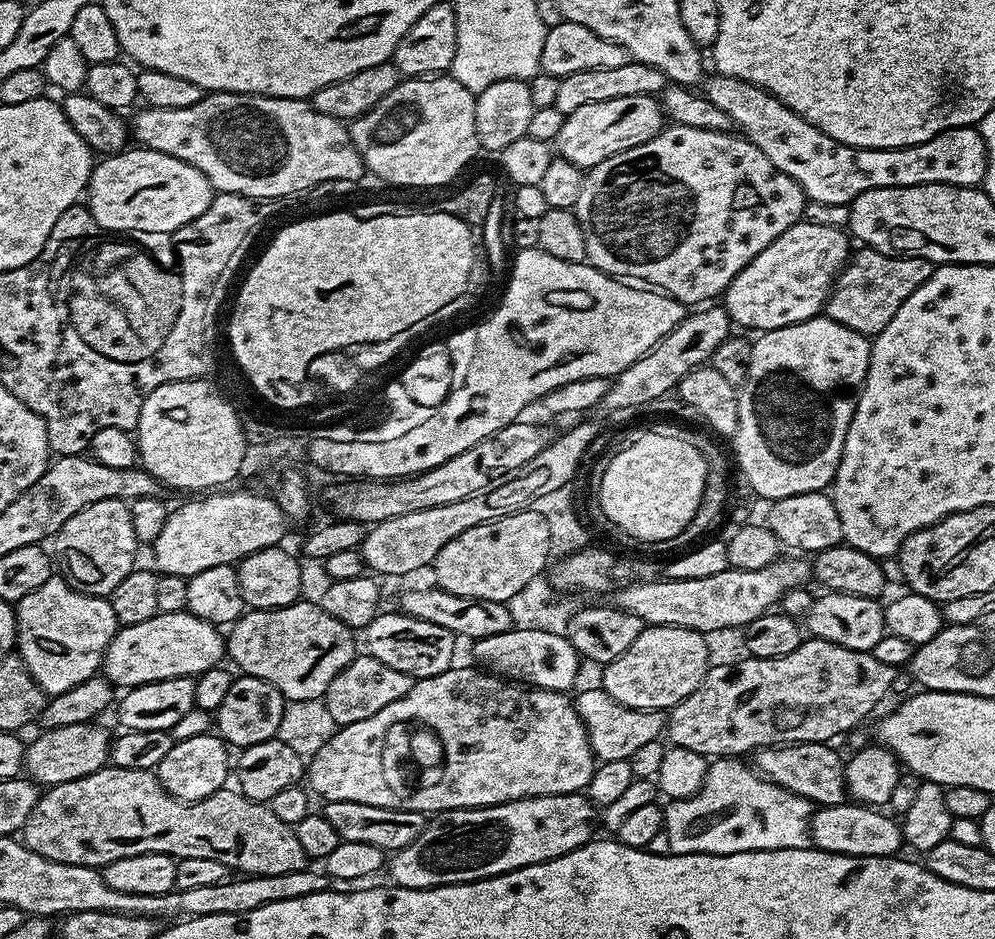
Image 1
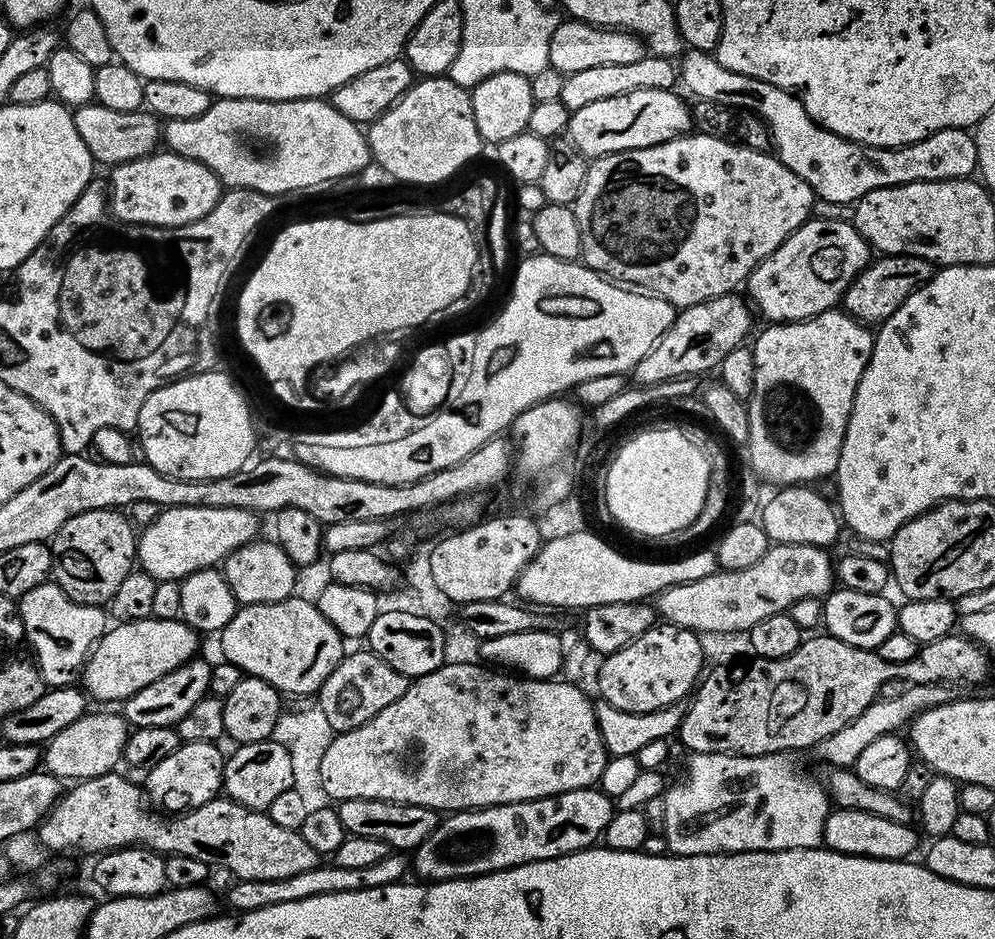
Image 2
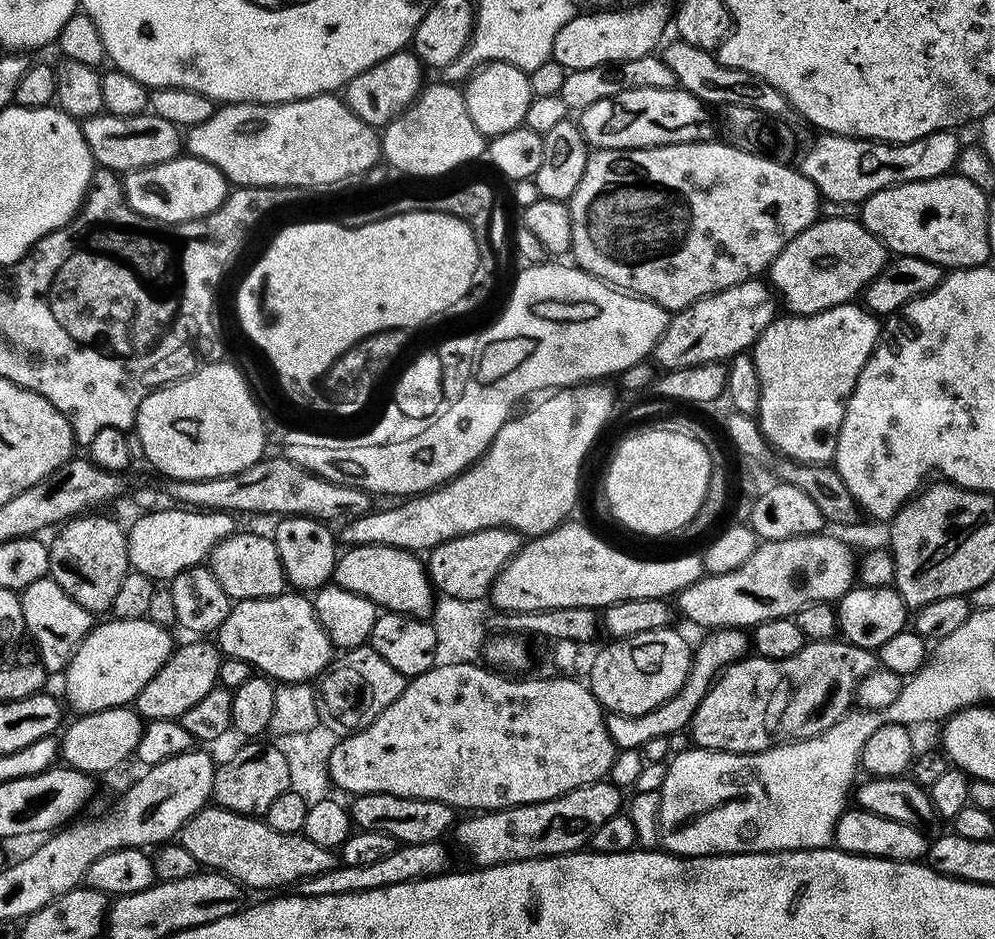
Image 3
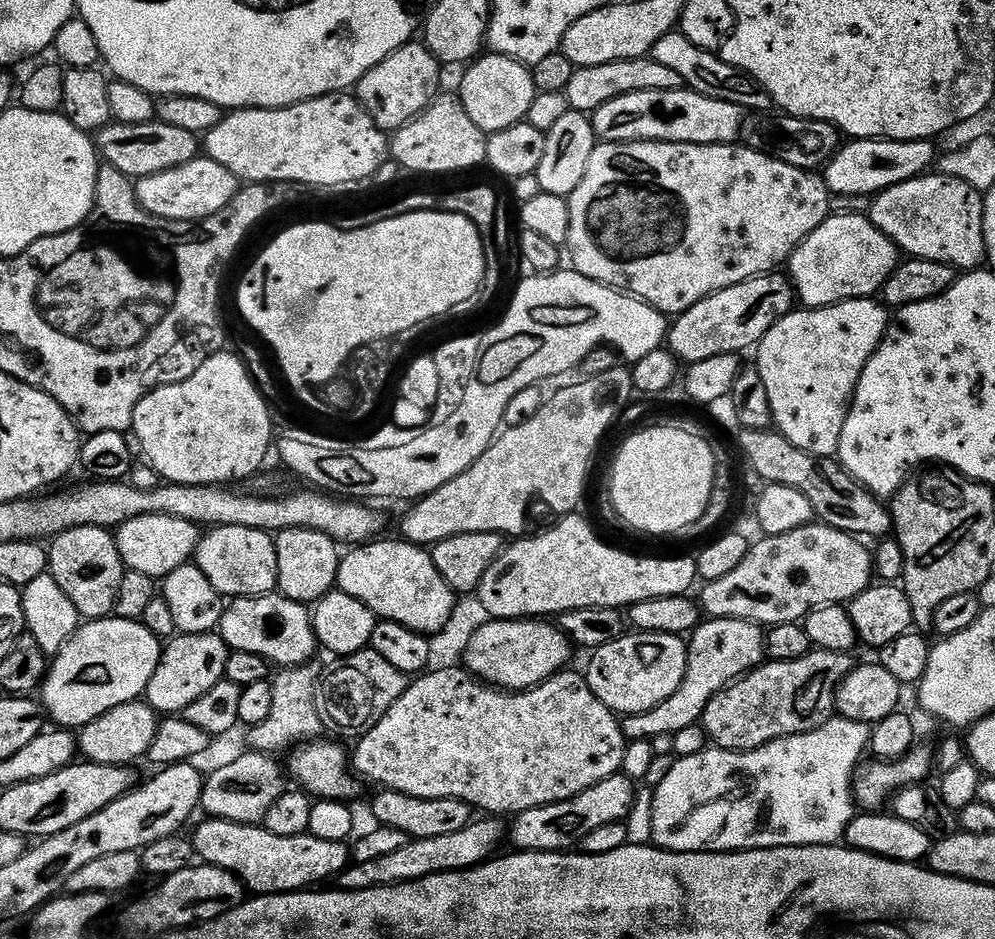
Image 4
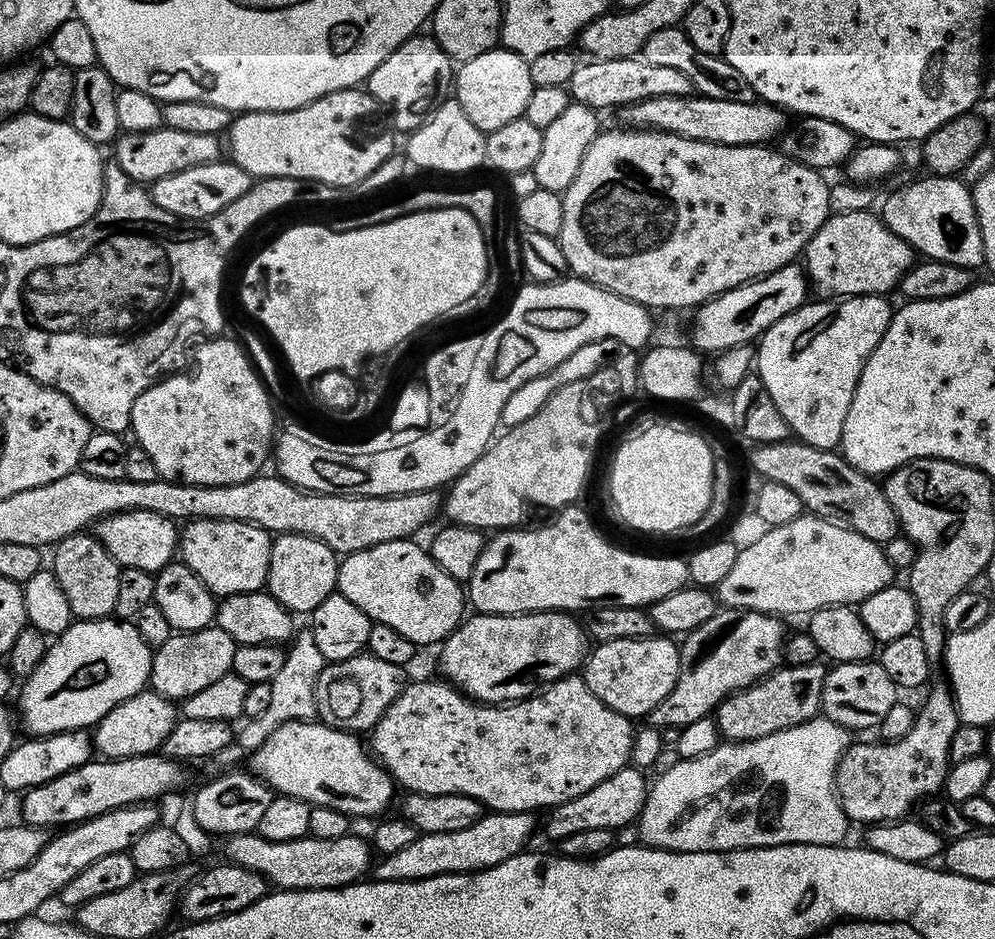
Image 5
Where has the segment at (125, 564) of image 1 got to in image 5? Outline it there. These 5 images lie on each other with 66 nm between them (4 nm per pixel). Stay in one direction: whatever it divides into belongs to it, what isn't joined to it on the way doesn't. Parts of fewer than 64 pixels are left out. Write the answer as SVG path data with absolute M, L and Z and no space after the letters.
M87 531L75 532L55 545L50 570L58 578L58 586L66 593L66 602L70 602L70 610L76 620L102 620L111 617L114 613L114 602L118 598L118 574L121 567L116 559L102 546L102 542L95 534Z

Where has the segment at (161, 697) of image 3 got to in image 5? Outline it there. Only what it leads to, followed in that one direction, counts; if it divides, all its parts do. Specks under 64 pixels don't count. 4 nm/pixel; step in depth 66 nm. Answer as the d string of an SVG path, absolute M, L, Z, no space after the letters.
M215 626L193 632L176 632L153 651L148 675L151 691L173 702L190 698L190 694L198 694L198 690L203 690L217 678L222 678L227 672L232 671L236 648L234 638L230 638L226 630Z

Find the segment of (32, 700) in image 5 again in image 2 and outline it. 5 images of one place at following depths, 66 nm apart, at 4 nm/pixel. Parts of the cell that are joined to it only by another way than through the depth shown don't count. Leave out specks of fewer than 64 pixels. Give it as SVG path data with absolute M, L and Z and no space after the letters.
M149 618L129 624L117 623L109 627L85 660L82 669L83 687L93 701L123 702L138 690L150 686L150 682L158 682L162 674L170 674L170 670L178 670L178 666L193 659L197 655L196 640L197 632L181 619Z

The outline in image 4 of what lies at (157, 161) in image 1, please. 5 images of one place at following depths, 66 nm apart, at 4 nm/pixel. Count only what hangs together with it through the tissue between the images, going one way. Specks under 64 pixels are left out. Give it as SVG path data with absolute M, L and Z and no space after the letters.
M200 154L182 166L141 176L135 181L134 187L136 201L150 214L175 220L201 220L222 210L222 206L234 198L238 178L217 160L212 160L207 154Z

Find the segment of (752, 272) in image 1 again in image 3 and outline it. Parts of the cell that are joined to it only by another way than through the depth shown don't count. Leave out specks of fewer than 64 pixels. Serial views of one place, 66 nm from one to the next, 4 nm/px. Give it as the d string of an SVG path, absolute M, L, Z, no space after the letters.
M817 219L806 230L802 230L802 234L798 234L798 238L794 238L782 250L782 254L778 254L778 258L774 258L770 269L771 287L774 289L777 297L782 298L789 313L798 316L809 316L810 314L818 314L827 308L833 308L839 304L846 304L855 301L857 297L863 293L875 276L883 270L885 264L890 259L890 253L884 247L874 234L870 234L870 230L866 230L859 219L852 220L824 220Z

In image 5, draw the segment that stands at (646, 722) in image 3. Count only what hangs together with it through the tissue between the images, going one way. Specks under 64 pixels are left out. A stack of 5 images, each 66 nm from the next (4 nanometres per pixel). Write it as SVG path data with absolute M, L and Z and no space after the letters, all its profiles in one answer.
M722 608L707 619L702 626L685 635L679 645L679 672L673 690L648 713L646 720L651 727L683 727L698 719L709 717L727 697L739 690L745 690L753 684L771 675L781 667L786 643L785 621L779 616L765 612L742 611L738 608Z

